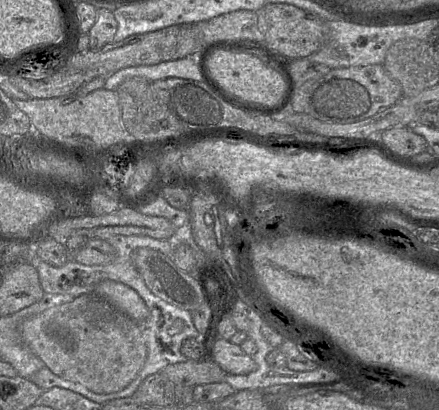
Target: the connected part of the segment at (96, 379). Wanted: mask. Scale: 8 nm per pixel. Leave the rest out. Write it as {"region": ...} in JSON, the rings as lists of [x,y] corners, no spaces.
{"region":[[[94,293],[82,294],[71,302],[28,318],[22,326],[22,338],[53,373],[99,394],[124,389],[139,374],[147,358],[147,347],[138,323]]]}

